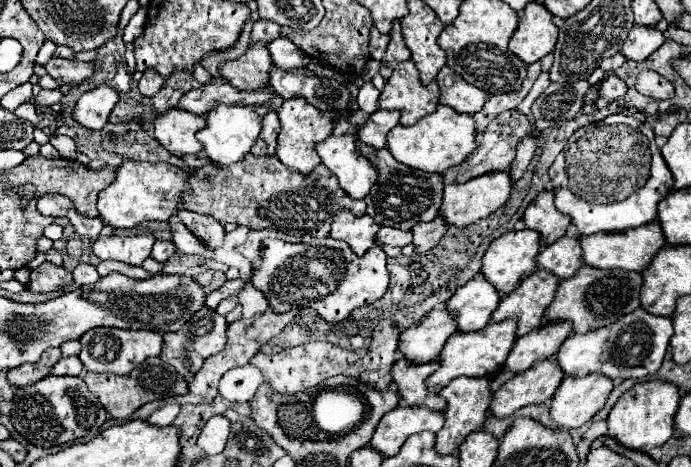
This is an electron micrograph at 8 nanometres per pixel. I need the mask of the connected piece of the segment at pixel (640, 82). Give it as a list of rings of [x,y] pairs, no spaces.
[[[649,70],[639,72],[639,76],[635,80],[635,88],[639,94],[651,96],[655,100],[669,100],[675,94],[675,88],[669,80],[665,80],[657,72],[649,72]]]

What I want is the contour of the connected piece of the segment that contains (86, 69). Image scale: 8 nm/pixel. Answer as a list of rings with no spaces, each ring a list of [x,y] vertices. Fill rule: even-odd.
[[[51,58],[45,64],[45,70],[51,78],[59,80],[61,84],[75,84],[77,86],[93,74],[93,62],[77,62],[75,58],[71,58],[71,60]]]

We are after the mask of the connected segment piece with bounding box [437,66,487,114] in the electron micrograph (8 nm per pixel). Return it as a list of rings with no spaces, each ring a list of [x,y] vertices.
[[[449,66],[441,68],[441,72],[437,76],[437,84],[441,88],[439,104],[451,106],[457,112],[475,114],[475,112],[479,112],[483,108],[483,102],[487,98],[487,94],[481,92],[481,88],[475,88],[473,84],[467,84]]]

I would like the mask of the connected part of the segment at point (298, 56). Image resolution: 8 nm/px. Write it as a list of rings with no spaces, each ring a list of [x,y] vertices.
[[[279,36],[277,40],[267,44],[273,62],[281,68],[281,70],[295,70],[295,68],[307,68],[309,66],[309,56],[305,52],[301,52],[291,40]]]

